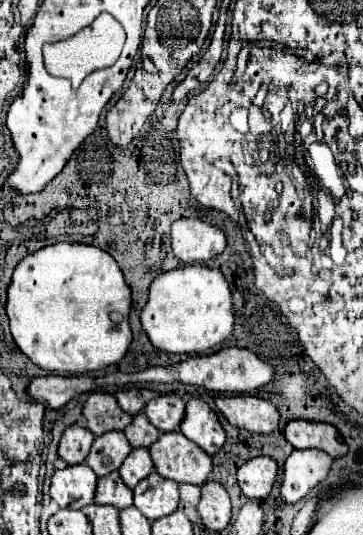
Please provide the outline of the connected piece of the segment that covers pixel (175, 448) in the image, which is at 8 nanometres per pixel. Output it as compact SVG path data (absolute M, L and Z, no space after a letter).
M167 432L159 436L159 442L155 442L151 448L151 458L155 464L155 470L169 480L175 480L179 484L187 482L187 484L195 484L195 486L203 486L209 480L209 472L211 472L211 456L205 454L197 444L193 444L191 440L187 440L181 432Z

